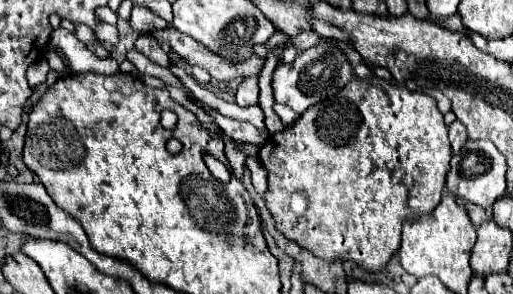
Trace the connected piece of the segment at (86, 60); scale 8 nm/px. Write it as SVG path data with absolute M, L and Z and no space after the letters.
M63 27L55 29L51 33L51 45L55 49L61 49L63 55L69 61L69 69L73 73L101 73L101 75L113 75L119 71L119 63L113 57L99 59L85 43L81 43L73 31L67 31Z

